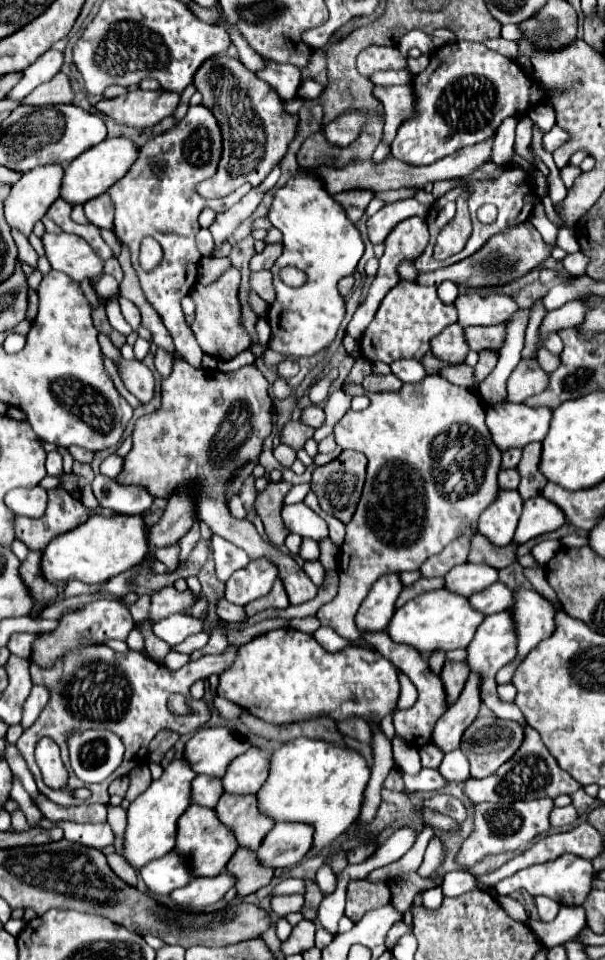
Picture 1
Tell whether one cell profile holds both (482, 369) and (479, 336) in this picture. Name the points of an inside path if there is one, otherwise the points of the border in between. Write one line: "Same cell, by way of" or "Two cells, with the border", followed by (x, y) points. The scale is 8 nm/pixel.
Two cells, with the border (479, 352), (483, 351), (484, 349), (498, 351)

